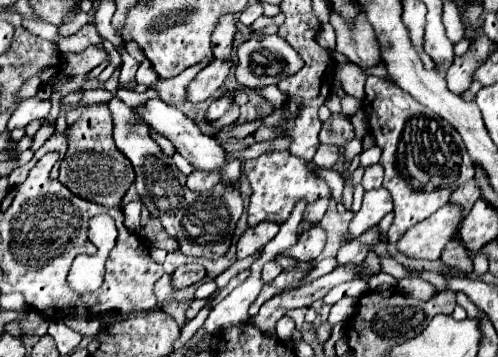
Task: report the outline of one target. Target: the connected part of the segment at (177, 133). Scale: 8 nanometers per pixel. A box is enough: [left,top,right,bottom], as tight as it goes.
[136,98,242,184]

